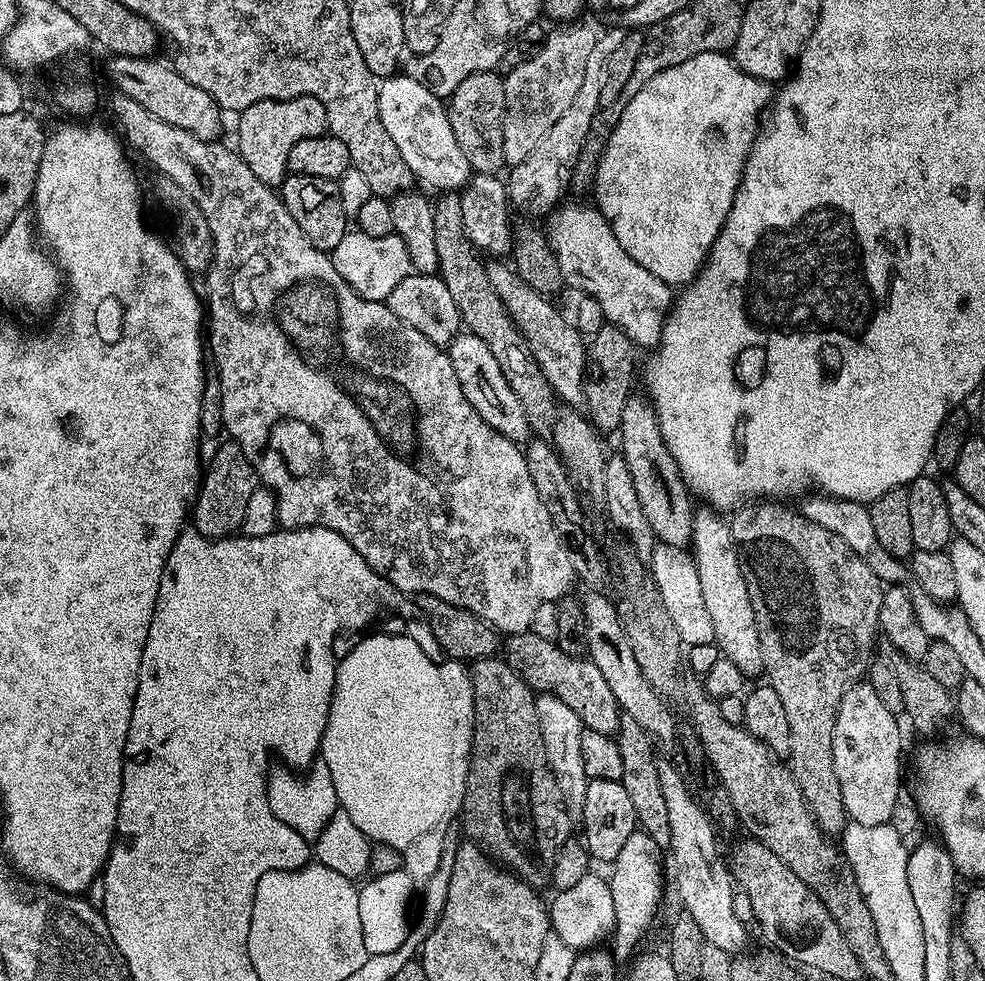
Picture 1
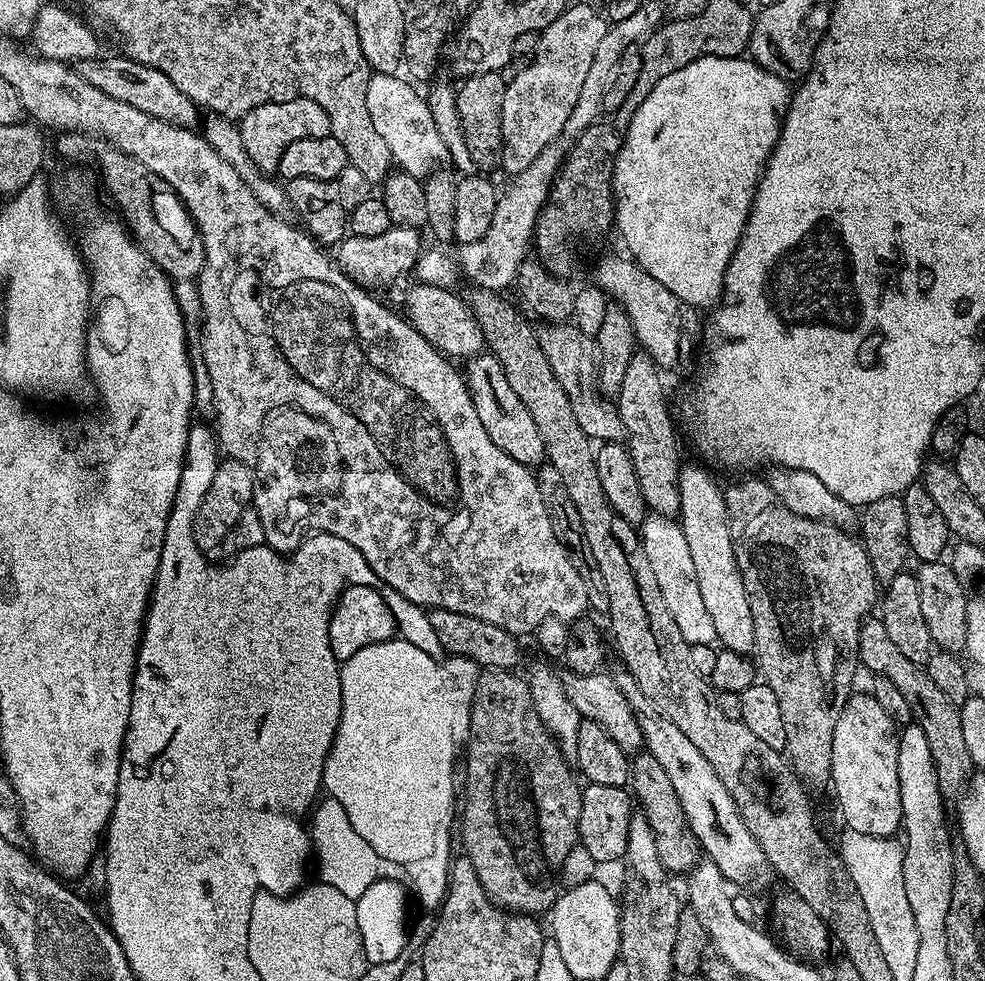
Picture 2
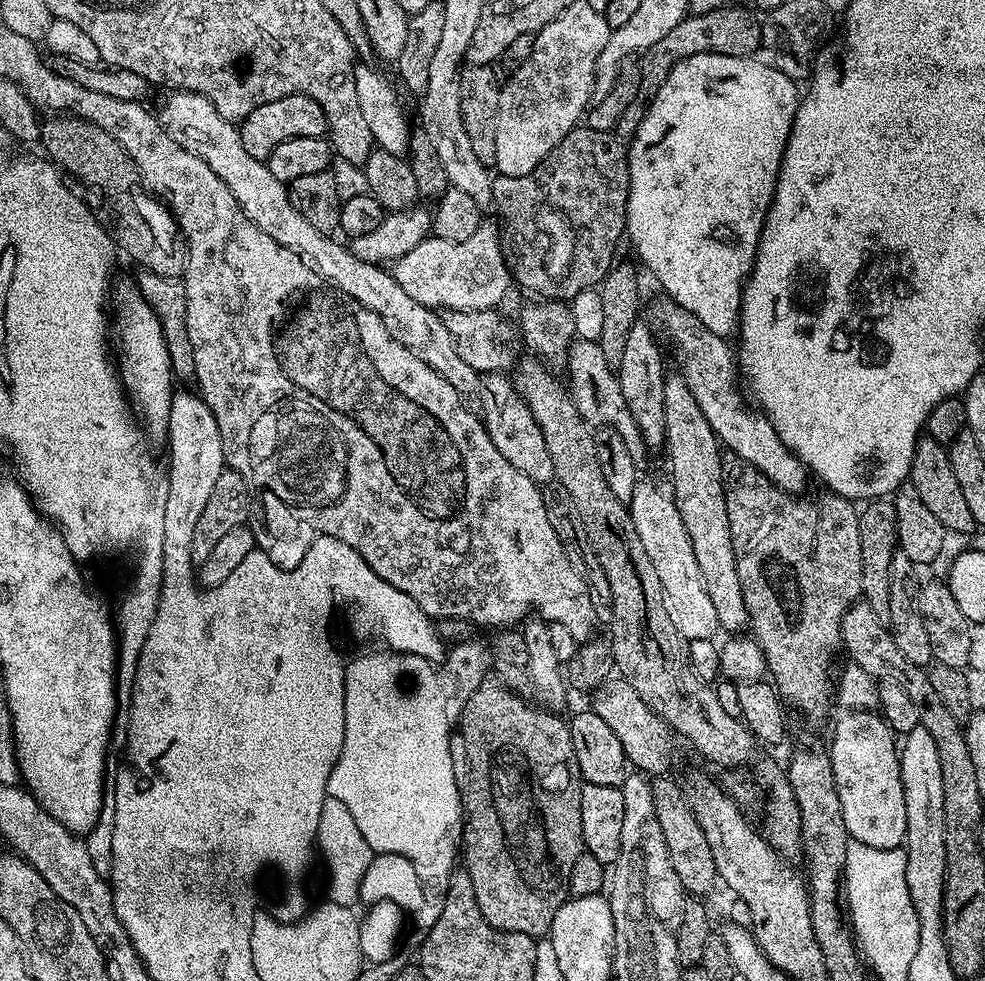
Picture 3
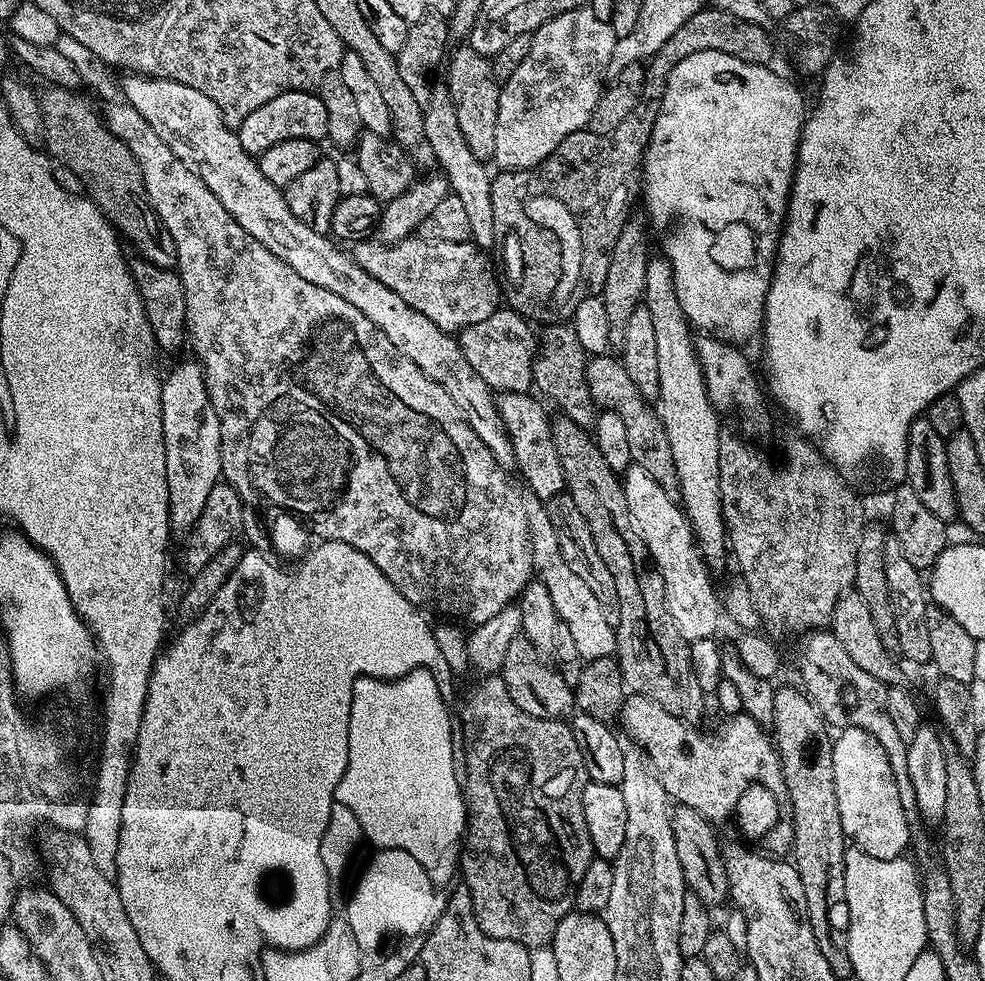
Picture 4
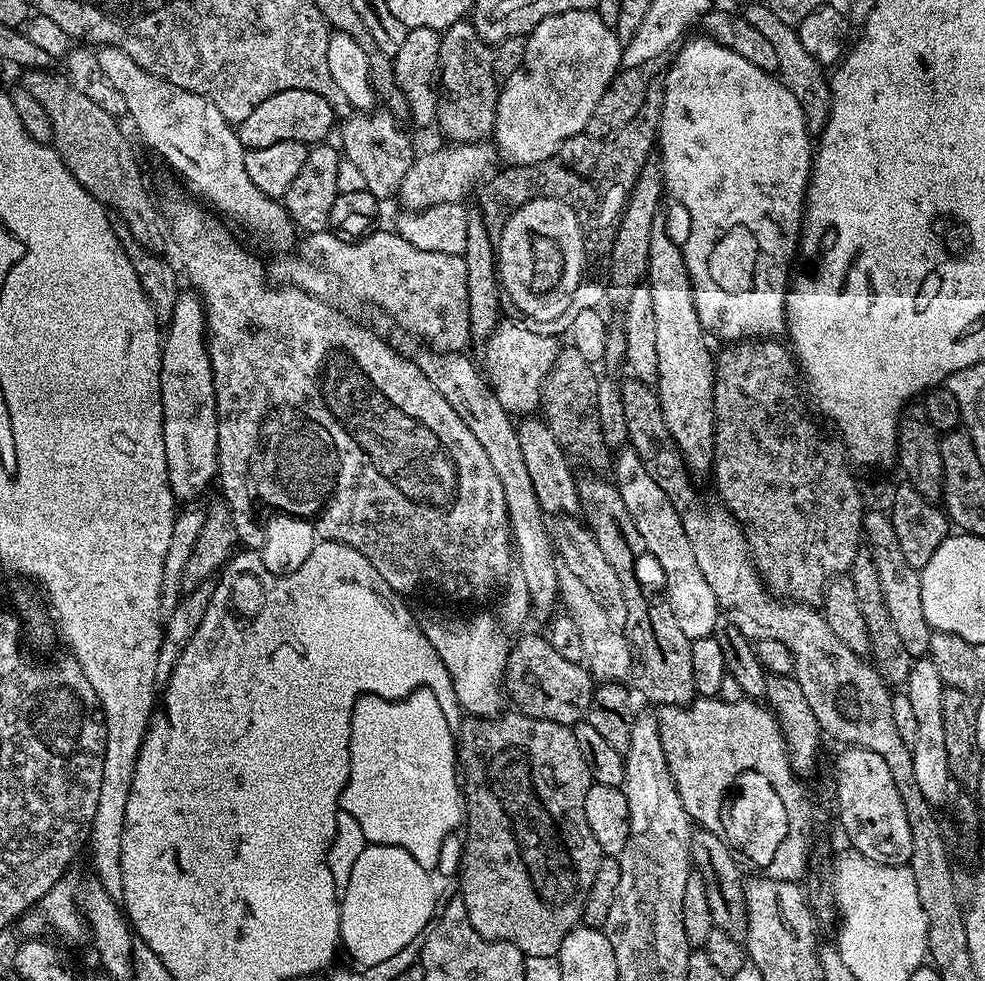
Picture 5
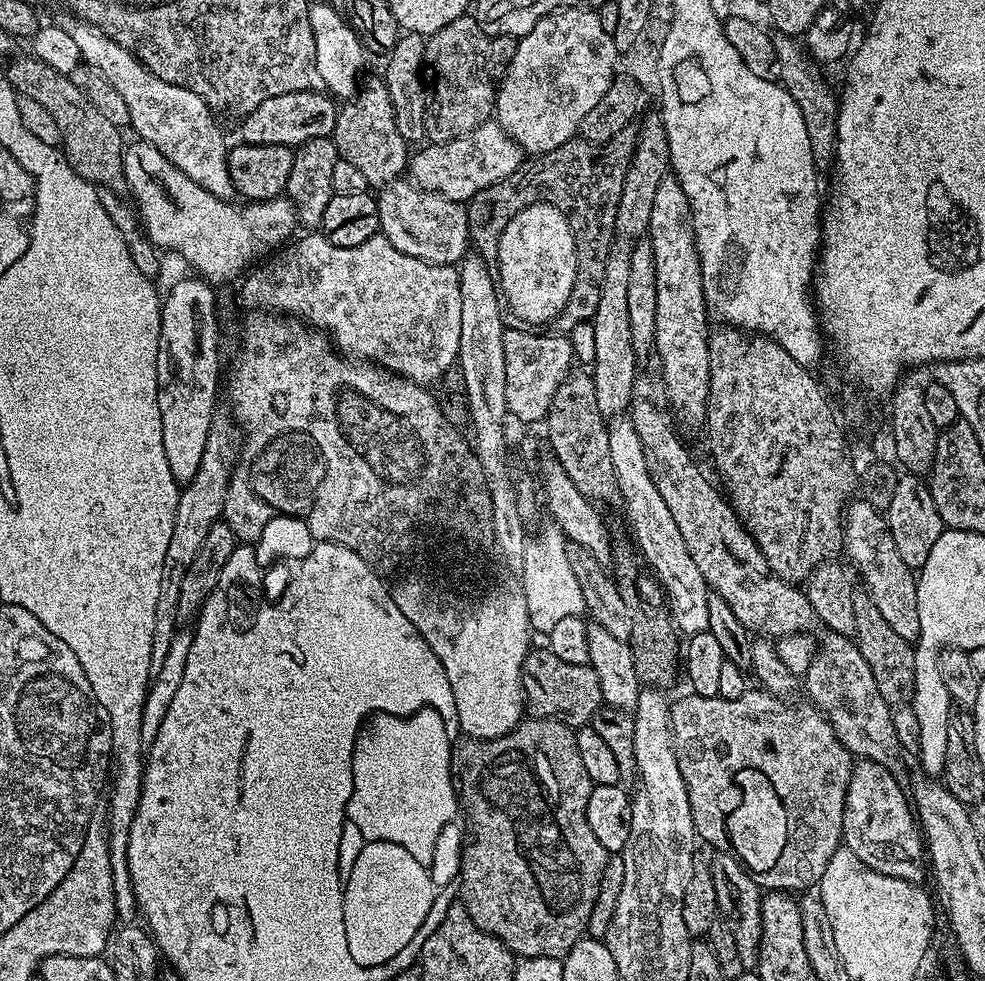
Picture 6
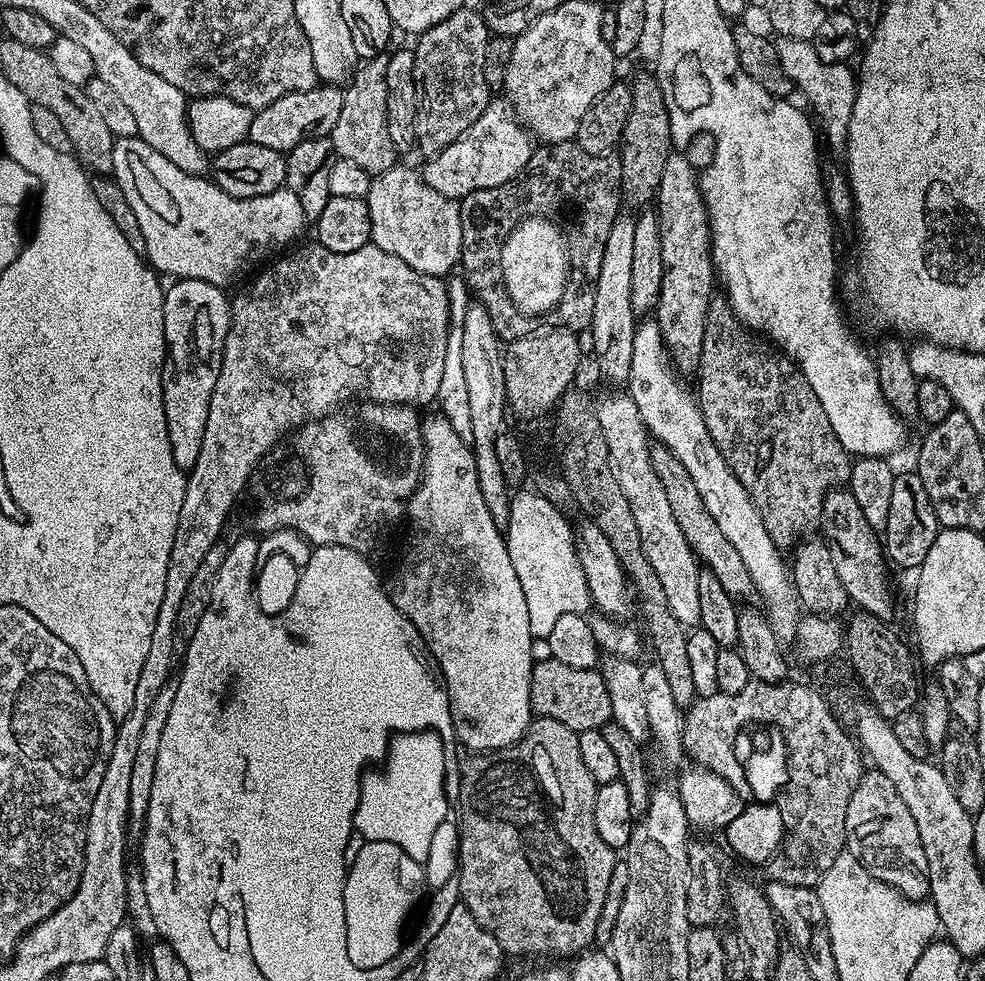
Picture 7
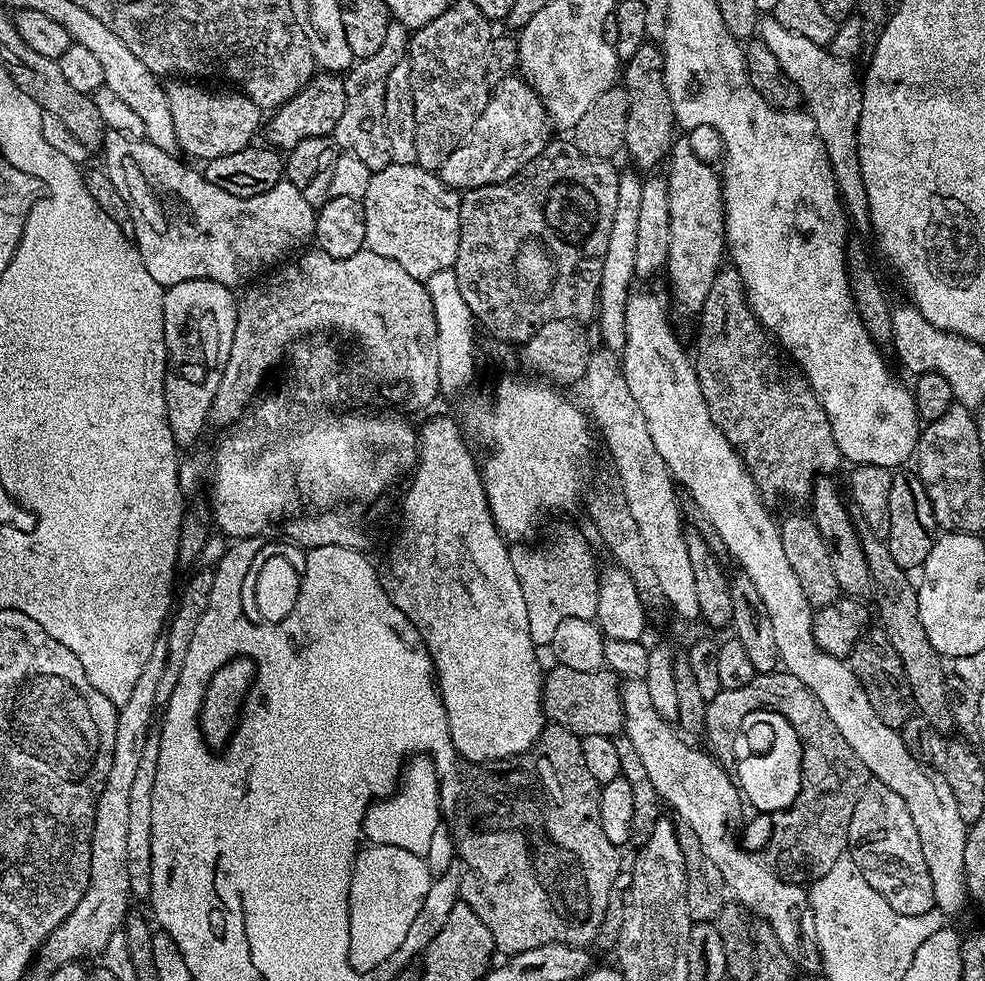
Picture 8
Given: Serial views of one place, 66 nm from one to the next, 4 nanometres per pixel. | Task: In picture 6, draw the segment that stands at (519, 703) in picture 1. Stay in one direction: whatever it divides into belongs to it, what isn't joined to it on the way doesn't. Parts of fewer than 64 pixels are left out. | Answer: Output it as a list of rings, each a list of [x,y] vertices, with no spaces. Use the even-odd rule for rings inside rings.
[[[525,718],[517,724],[514,730],[510,730],[510,734],[506,734],[502,738],[494,738],[493,740],[473,740],[471,738],[461,739],[461,744],[458,743],[454,748],[454,772],[458,777],[458,801],[459,807],[462,809],[462,816],[468,819],[466,823],[467,831],[472,831],[470,835],[464,840],[464,849],[461,851],[461,870],[458,879],[458,887],[460,886],[459,899],[466,906],[466,910],[470,914],[470,918],[480,927],[486,934],[490,934],[494,938],[498,938],[504,943],[506,947],[511,950],[517,957],[527,958],[530,956],[537,956],[538,958],[554,958],[555,960],[567,956],[568,951],[572,949],[577,942],[585,939],[588,930],[588,919],[590,918],[590,910],[594,910],[594,902],[598,902],[598,890],[602,882],[602,870],[606,870],[606,862],[608,861],[609,853],[602,846],[602,842],[598,842],[598,838],[594,838],[594,830],[590,830],[590,822],[586,822],[586,802],[590,802],[590,794],[594,787],[590,774],[586,774],[586,769],[582,767],[582,757],[578,754],[578,742],[576,741],[576,733],[568,725],[562,723],[560,720],[550,720],[547,718]]]

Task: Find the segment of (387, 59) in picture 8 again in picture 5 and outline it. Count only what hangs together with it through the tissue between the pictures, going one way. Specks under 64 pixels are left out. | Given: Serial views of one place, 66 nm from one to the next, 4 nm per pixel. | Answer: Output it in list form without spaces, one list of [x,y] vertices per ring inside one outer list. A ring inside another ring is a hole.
[[[360,110],[349,115],[343,121],[344,129],[340,132],[339,147],[343,159],[354,162],[366,181],[366,190],[374,194],[377,202],[384,202],[397,195],[402,186],[402,178],[406,178],[414,159],[412,144],[403,132],[395,116],[387,110]]]

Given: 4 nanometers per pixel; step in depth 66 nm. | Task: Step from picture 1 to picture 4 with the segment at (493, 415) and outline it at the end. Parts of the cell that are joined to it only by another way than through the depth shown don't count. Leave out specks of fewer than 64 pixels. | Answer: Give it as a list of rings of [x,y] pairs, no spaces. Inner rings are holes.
[[[500,392],[496,396],[496,409],[510,438],[510,446],[514,446],[515,471],[520,472],[519,479],[526,485],[527,491],[545,502],[565,491],[562,462],[558,459],[558,446],[554,446],[549,409],[528,392]]]

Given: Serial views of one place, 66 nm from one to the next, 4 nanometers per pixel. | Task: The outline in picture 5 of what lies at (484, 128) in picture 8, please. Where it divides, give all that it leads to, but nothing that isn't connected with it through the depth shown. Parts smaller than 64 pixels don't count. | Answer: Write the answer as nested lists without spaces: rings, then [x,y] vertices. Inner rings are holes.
[[[492,142],[452,144],[447,147],[430,150],[422,155],[419,153],[413,159],[406,178],[402,178],[398,193],[398,200],[405,204],[405,209],[419,210],[435,204],[461,203],[465,199],[463,196],[493,171],[492,163],[498,160],[498,149]]]

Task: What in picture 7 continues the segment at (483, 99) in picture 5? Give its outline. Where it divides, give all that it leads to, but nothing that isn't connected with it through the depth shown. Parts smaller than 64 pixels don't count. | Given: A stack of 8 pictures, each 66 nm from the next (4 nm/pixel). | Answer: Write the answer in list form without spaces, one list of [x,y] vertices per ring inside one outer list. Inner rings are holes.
[[[471,6],[460,8],[450,18],[430,26],[430,30],[419,33],[417,44],[414,44],[414,82],[418,94],[416,111],[416,148],[424,151],[425,157],[432,157],[461,136],[467,135],[470,126],[478,122],[482,110],[486,110],[490,99],[490,89],[486,82],[486,46],[490,33],[483,15],[475,12]]]

